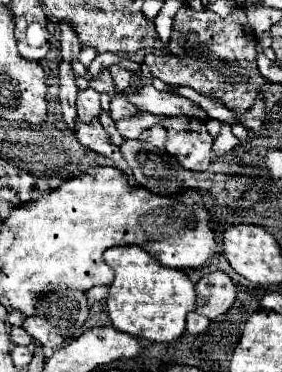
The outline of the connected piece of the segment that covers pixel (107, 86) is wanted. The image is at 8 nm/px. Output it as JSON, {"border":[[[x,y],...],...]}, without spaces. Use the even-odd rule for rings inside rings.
{"border":[[[104,71],[100,77],[92,79],[92,81],[90,81],[90,87],[96,89],[96,91],[104,91],[104,93],[108,93],[108,95],[116,95],[116,91],[114,91],[114,83],[112,83],[108,71]]]}

